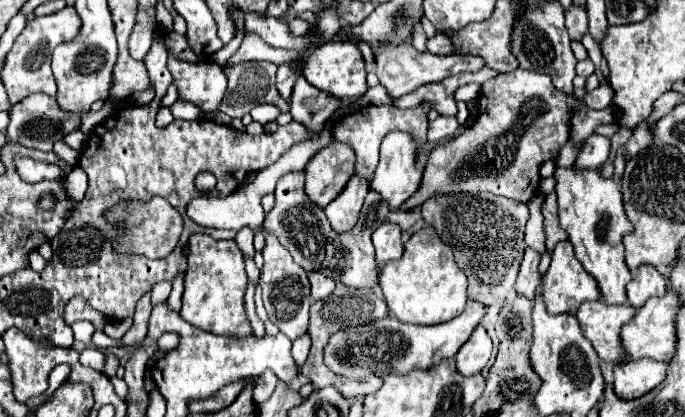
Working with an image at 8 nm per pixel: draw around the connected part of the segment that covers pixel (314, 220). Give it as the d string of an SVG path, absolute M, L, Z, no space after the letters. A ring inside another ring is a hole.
M291 172L279 178L275 188L275 206L265 216L261 232L271 232L279 238L281 246L287 248L293 260L305 272L321 272L331 280L339 280L349 288L369 288L379 290L379 272L375 264L375 252L371 244L371 234L379 224L385 222L389 214L387 204L375 196L375 192L367 194L367 200L361 210L361 218L349 232L331 232L331 224L327 222L325 210L309 200L305 194L305 178L303 172Z

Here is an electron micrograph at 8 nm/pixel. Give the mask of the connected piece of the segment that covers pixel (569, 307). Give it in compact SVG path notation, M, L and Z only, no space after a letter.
M559 242L555 252L553 252L553 260L551 266L545 274L545 284L543 284L543 302L547 306L549 314L577 314L579 306L585 300L601 300L601 290L597 280L593 280L587 272L583 272L583 266L579 264L579 260L575 260L573 252L571 252L571 244L567 242Z

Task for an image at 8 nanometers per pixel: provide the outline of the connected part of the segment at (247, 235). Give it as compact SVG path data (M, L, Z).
M243 228L241 229L236 237L235 241L237 242L238 247L242 251L242 253L246 256L253 257L255 253L253 241L254 241L255 230L251 230L251 228Z

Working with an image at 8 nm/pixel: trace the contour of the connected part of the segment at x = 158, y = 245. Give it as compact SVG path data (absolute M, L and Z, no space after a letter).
M153 198L147 204L137 204L137 202L121 204L115 210L111 210L107 216L111 222L113 220L123 222L123 228L125 228L125 236L115 244L117 252L135 252L147 258L165 258L179 244L179 238L183 232L183 220L179 212L171 208L171 204L167 204L167 200L163 198Z

